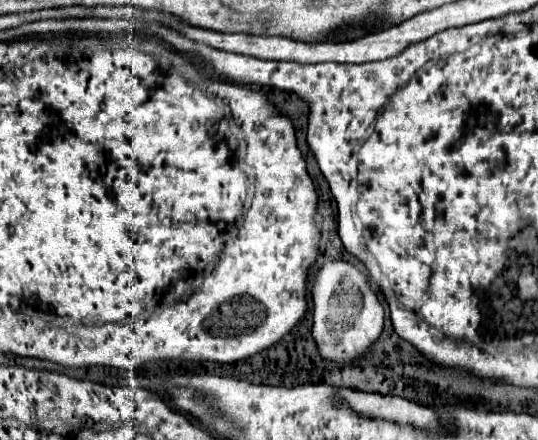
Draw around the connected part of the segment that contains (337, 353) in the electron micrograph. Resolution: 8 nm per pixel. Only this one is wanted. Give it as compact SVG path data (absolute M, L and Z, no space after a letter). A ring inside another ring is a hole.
M338 259L326 261L318 269L314 269L308 277L308 283L314 301L312 333L320 355L340 365L354 363L368 351L368 345L372 345L380 337L384 327L384 309L368 277L352 263Z

